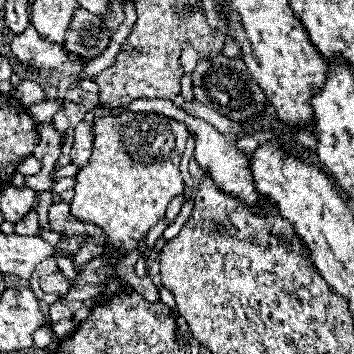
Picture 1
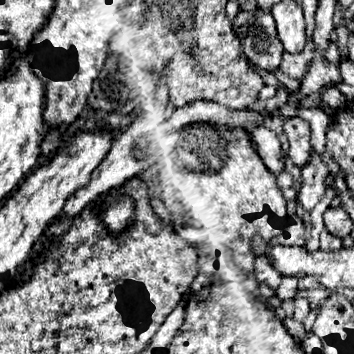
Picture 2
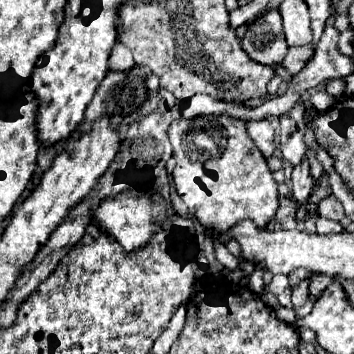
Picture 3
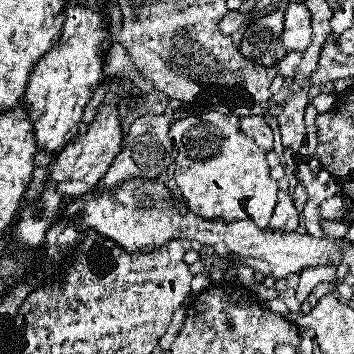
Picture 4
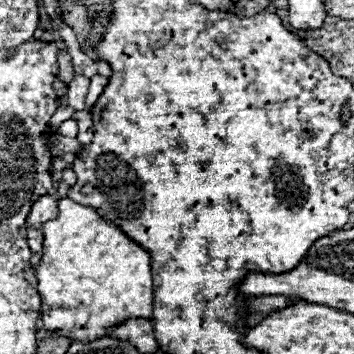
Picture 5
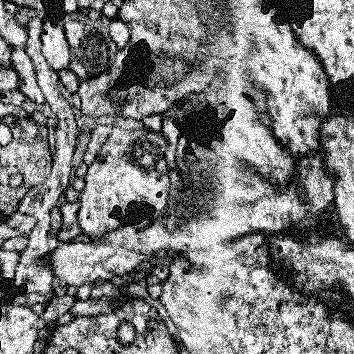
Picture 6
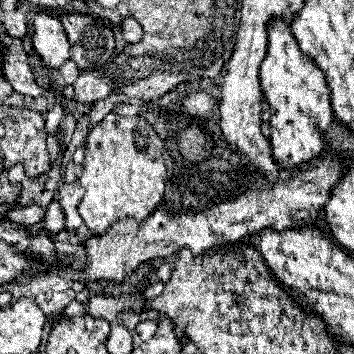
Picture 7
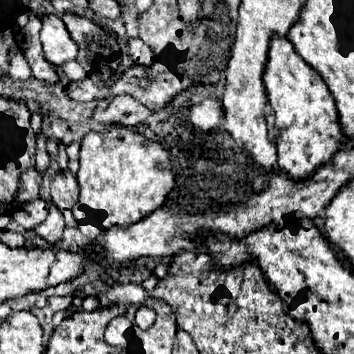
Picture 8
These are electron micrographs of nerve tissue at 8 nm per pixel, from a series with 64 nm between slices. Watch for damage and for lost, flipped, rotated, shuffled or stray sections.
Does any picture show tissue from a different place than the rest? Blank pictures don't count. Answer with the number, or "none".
5

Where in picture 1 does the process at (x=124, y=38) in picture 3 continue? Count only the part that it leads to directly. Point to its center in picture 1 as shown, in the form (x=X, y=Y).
(x=170, y=5)

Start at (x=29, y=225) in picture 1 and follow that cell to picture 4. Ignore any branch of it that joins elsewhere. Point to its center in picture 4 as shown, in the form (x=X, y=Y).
(x=336, y=230)

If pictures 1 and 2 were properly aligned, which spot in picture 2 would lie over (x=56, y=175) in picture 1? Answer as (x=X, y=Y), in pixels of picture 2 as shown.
(x=301, y=189)

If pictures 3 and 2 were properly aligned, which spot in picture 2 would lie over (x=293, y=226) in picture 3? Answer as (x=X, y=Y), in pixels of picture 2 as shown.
(x=300, y=240)

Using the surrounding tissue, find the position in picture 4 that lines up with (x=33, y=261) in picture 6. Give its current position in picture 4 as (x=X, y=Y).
(x=320, y=249)

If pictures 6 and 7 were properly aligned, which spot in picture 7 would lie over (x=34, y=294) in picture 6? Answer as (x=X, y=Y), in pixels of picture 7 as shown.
(x=40, y=285)

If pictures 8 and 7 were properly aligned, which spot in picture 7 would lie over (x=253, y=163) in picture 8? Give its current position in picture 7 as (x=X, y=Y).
(x=244, y=160)

